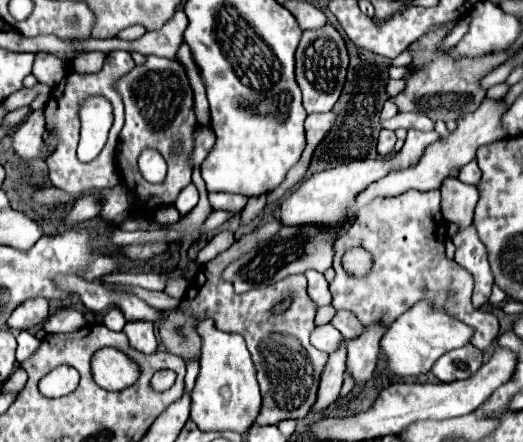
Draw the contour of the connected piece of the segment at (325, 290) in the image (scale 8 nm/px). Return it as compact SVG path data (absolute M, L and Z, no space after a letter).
M307 270L305 272L307 280L309 280L309 296L317 306L329 305L332 302L332 295L329 292L329 284L325 276L317 270Z

